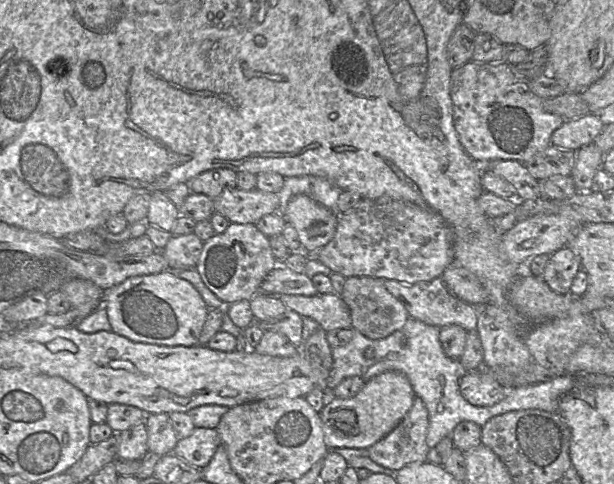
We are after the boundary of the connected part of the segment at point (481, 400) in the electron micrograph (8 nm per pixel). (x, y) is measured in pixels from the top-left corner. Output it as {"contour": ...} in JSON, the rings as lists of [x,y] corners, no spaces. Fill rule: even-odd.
{"contour":[[[489,370],[467,372],[460,381],[462,396],[473,406],[490,407],[502,401],[507,389],[500,385]]]}

